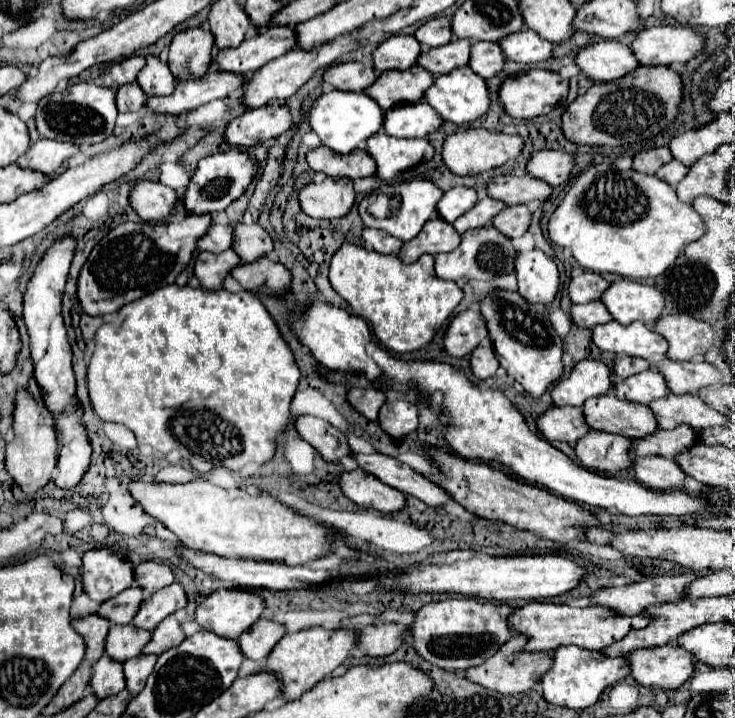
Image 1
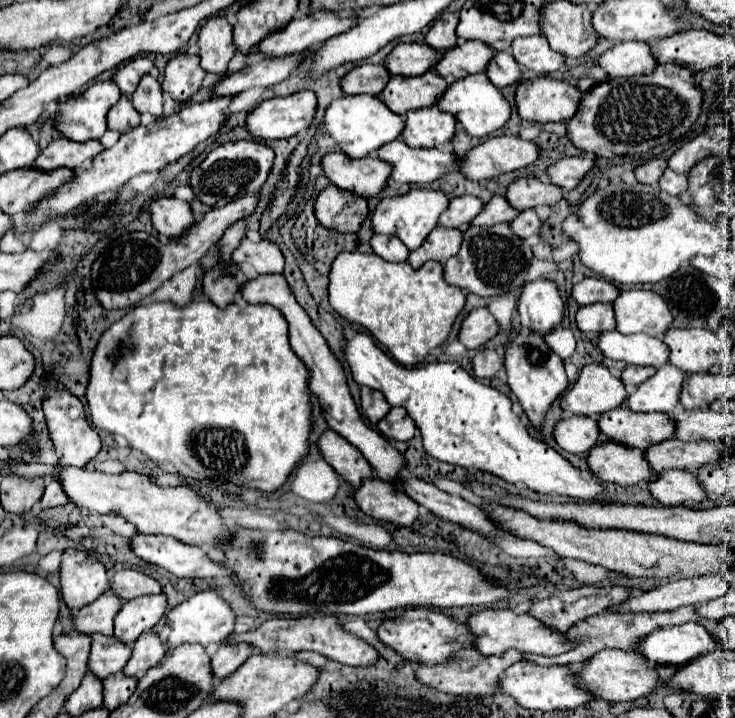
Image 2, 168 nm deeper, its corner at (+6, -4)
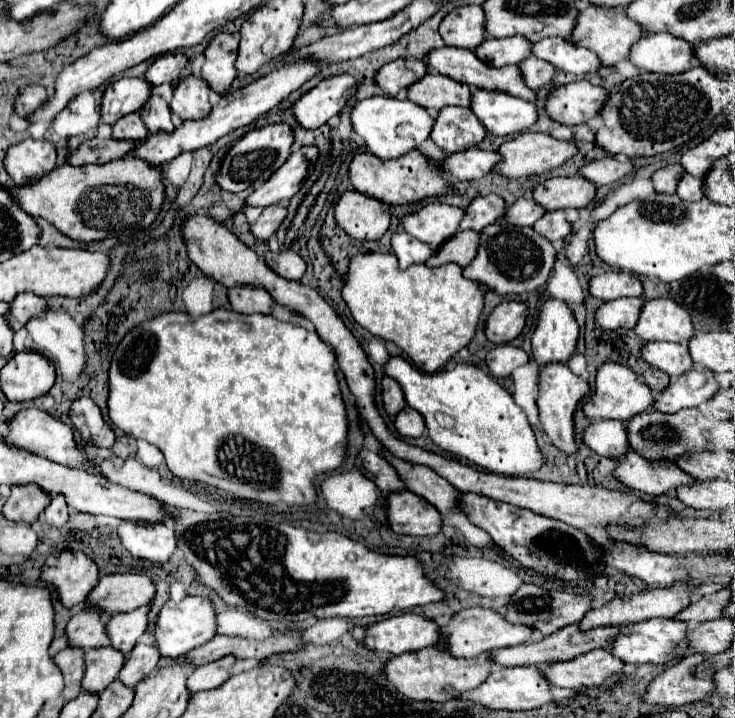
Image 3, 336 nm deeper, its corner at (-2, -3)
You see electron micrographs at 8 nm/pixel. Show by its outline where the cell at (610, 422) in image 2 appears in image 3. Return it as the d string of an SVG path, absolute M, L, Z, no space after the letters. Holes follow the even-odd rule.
M682 409L674 415L666 415L660 411L644 411L636 417L632 417L630 421L626 421L626 431L628 431L628 441L630 447L642 455L644 459L650 461L660 461L660 459L668 459L674 461L686 453L698 453L698 451L706 451L708 441L704 437L704 433L710 429L710 421L698 411L698 409Z

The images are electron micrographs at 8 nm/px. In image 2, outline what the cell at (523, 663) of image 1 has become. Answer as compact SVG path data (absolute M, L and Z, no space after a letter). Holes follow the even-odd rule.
M466 648L460 650L450 664L438 664L438 666L418 666L416 668L416 678L426 684L432 686L440 692L452 694L452 696L460 696L460 694L474 694L474 696L490 696L490 694L498 694L500 688L496 688L496 680L500 678L500 672L504 672L504 668L508 668L512 662L510 652L504 654L504 658L498 656L482 656L476 648Z

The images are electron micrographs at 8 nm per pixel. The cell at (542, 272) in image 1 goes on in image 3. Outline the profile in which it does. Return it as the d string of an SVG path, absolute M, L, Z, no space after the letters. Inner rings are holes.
M558 299L542 305L536 331L532 335L532 357L538 367L548 363L566 363L578 341L578 323L570 307Z

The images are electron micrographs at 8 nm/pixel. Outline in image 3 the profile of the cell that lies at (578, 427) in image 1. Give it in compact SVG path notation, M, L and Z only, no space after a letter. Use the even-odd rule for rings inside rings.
M594 421L584 431L584 443L598 455L620 459L630 451L626 425L620 421Z

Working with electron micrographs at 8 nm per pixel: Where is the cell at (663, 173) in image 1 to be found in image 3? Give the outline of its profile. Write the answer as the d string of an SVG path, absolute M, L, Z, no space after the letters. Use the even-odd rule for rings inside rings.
M684 175L682 181L678 183L676 193L680 195L680 199L700 201L700 199L704 197L704 193L702 193L702 179L696 179L696 177L692 177L692 175Z

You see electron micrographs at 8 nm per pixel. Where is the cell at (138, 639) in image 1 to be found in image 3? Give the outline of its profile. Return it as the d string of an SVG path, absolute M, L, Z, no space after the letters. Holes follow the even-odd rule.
M112 647L88 649L84 655L86 673L82 679L82 691L100 693L112 681L116 681L120 667L124 665L124 655Z

